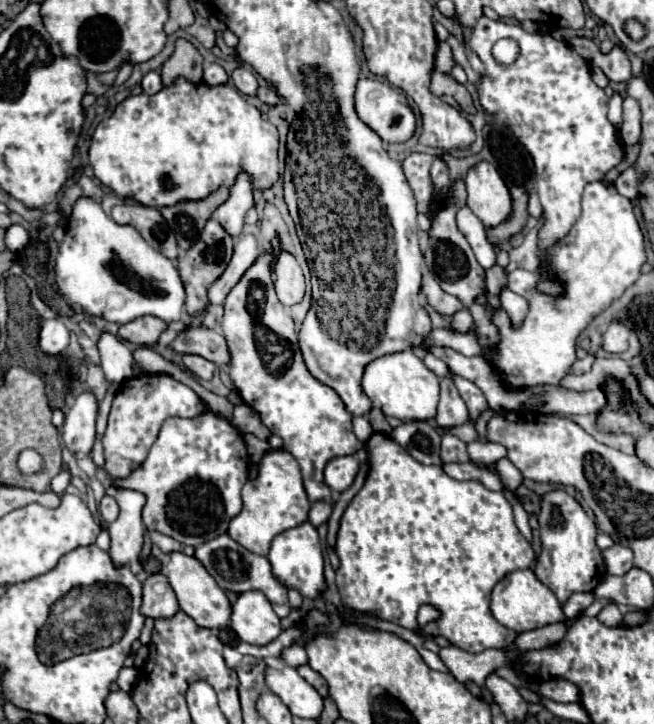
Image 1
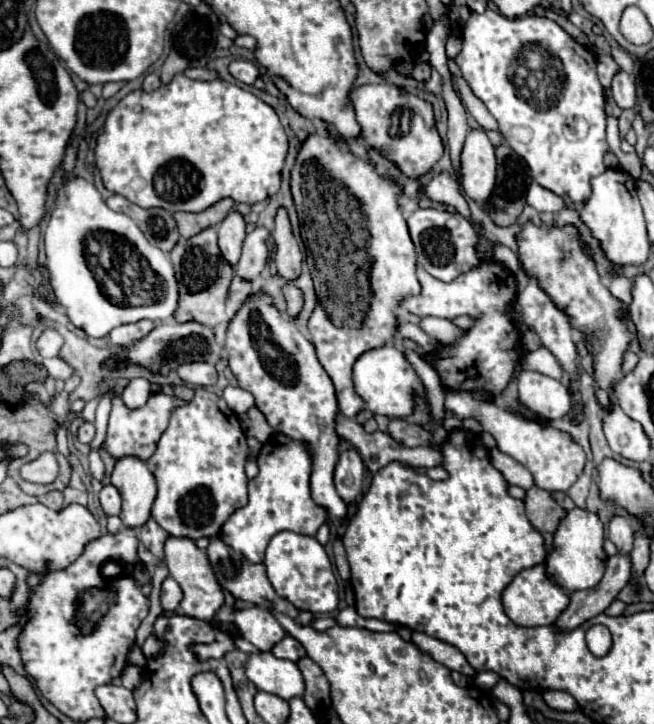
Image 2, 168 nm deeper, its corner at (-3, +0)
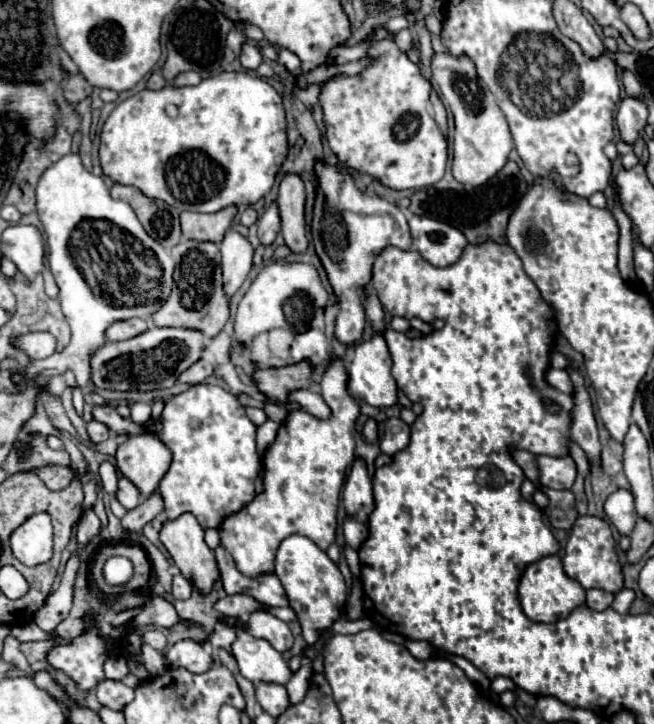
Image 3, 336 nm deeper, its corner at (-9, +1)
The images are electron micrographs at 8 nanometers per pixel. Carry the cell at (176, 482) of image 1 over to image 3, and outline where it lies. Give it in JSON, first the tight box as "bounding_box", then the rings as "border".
{"bounding_box":[159,384,259,528],"border":[[[197,384],[165,402],[165,408],[161,412],[161,440],[173,452],[173,462],[159,484],[159,492],[165,500],[167,518],[173,520],[183,512],[191,512],[203,528],[219,528],[227,516],[239,512],[239,508],[249,504],[255,498],[253,482],[259,472],[255,432],[257,426],[247,418],[239,398],[221,386]]]}

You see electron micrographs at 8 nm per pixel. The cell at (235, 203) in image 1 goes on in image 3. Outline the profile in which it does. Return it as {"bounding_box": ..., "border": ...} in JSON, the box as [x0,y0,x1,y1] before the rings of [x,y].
{"bounding_box":[221,230,253,298],"border":[[[229,230],[225,240],[221,242],[221,256],[223,290],[227,298],[233,298],[253,266],[253,248],[245,236]]]}

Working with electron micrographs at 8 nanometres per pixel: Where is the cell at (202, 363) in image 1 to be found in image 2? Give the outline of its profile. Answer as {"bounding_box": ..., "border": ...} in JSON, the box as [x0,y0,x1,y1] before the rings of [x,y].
{"bounding_box":[177,363,217,387],"border":[[[185,363],[177,369],[177,373],[185,383],[191,383],[191,385],[207,387],[217,383],[217,369],[209,363]]]}

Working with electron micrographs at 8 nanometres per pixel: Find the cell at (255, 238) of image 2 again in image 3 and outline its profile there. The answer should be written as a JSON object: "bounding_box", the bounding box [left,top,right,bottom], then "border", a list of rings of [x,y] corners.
{"bounding_box":[257,202,281,244],"border":[[[271,202],[267,206],[267,210],[263,212],[263,216],[257,220],[257,234],[261,244],[271,244],[277,236],[277,232],[281,230],[281,218],[279,218],[279,210],[277,210],[277,202]]]}

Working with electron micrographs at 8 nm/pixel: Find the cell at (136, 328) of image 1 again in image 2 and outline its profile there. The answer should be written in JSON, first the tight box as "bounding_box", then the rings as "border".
{"bounding_box":[109,319,155,345],"border":[[[147,319],[131,323],[131,325],[121,325],[109,333],[109,341],[113,345],[133,345],[133,343],[141,341],[145,335],[149,335],[153,327],[155,327],[155,323],[147,321]]]}

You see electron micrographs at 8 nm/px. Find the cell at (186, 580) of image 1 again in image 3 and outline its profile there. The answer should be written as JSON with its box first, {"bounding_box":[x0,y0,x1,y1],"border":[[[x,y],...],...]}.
{"bounding_box":[159,512,219,592],"border":[[[185,512],[175,520],[167,520],[159,532],[159,538],[161,538],[163,546],[167,548],[167,552],[171,554],[171,558],[175,560],[181,574],[201,592],[209,592],[213,582],[219,578],[219,568],[215,564],[213,550],[203,540],[203,528],[199,526],[197,518],[191,512]]]}

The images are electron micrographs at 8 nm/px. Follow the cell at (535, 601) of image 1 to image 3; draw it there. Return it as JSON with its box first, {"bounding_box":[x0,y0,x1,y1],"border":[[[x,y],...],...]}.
{"bounding_box":[519,554,585,624],"border":[[[553,554],[553,556],[545,556],[527,566],[527,570],[519,582],[519,598],[521,598],[523,612],[527,614],[529,620],[549,624],[549,622],[567,618],[577,606],[581,606],[585,602],[585,588],[563,572],[561,558],[557,554]]]}

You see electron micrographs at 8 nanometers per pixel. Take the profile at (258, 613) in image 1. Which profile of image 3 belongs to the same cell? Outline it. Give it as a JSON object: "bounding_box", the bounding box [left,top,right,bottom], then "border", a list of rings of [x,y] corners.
{"bounding_box":[247,610,293,652],"border":[[[261,610],[253,612],[247,628],[249,628],[251,636],[271,642],[271,646],[277,652],[287,652],[293,646],[293,634],[291,634],[289,626],[285,622],[281,622],[279,618],[275,618],[273,614],[267,614]]]}

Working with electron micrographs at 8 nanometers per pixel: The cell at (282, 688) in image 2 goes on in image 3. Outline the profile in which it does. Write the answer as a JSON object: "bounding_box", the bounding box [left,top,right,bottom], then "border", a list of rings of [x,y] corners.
{"bounding_box":[231,630,291,684],"border":[[[239,630],[235,642],[231,644],[231,652],[239,664],[241,674],[251,680],[287,684],[291,678],[291,670],[283,656],[267,642],[251,636],[247,630]]]}

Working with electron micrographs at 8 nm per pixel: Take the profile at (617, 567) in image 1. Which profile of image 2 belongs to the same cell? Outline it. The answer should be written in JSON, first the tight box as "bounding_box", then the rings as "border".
{"bounding_box":[609,517,633,555],"border":[[[613,517],[609,523],[609,539],[619,549],[619,555],[629,555],[633,549],[633,527],[627,517]]]}

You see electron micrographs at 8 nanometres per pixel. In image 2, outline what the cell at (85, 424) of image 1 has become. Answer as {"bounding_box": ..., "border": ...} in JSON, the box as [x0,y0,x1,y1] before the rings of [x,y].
{"bounding_box":[77,421,95,443],"border":[[[85,421],[85,423],[79,427],[79,431],[77,431],[77,439],[79,439],[81,443],[91,443],[93,437],[95,437],[95,425]]]}

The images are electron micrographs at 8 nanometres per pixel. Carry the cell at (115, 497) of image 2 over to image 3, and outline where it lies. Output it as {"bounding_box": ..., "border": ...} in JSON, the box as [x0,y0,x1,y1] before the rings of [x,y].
{"bounding_box":[117,478,141,508],"border":[[[121,478],[119,480],[119,490],[117,490],[117,500],[127,508],[135,508],[141,502],[141,492],[139,488],[129,480],[129,478]]]}

